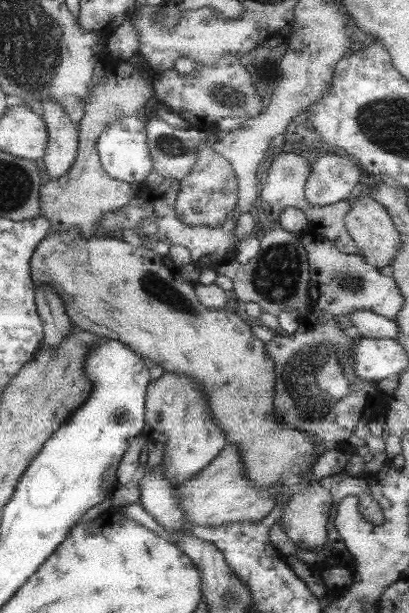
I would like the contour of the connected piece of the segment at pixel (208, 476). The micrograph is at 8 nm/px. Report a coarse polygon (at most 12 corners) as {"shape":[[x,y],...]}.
{"shape":[[228,444],[199,476],[177,487],[187,523],[261,523],[273,489],[245,477]]}

